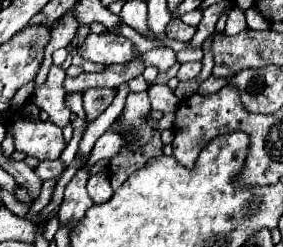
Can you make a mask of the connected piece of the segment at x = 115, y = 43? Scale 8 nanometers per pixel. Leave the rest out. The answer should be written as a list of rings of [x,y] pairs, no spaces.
[[[90,33],[84,39],[82,47],[78,47],[78,55],[84,61],[94,61],[94,63],[104,63],[104,65],[122,63],[116,59],[130,59],[132,61],[132,53],[138,55],[138,51],[132,47],[132,43],[124,37],[118,37],[118,35]]]

